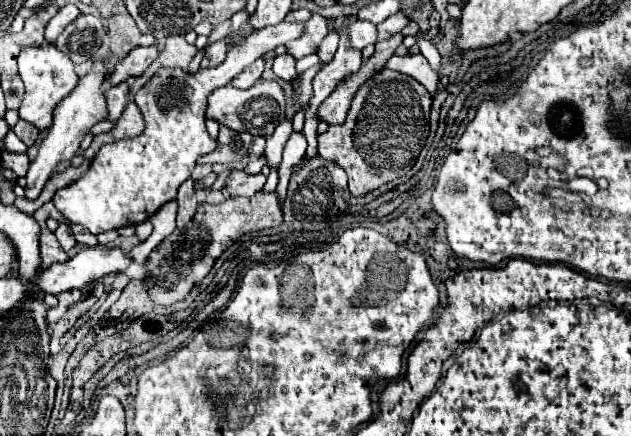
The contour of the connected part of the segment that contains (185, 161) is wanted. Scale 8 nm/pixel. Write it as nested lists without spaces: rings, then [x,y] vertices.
[[[278,23],[266,29],[258,29],[252,31],[246,41],[240,41],[236,45],[232,45],[228,49],[228,55],[224,59],[222,65],[218,67],[210,67],[210,69],[198,69],[196,73],[184,73],[180,67],[162,67],[154,73],[154,77],[134,95],[134,101],[138,105],[138,109],[142,111],[146,129],[136,135],[136,137],[126,137],[122,141],[104,145],[100,149],[100,153],[92,159],[90,169],[78,179],[74,181],[74,185],[68,185],[66,189],[60,189],[54,195],[54,205],[56,209],[72,223],[78,223],[82,227],[86,227],[90,233],[98,235],[102,231],[108,229],[118,229],[118,227],[126,227],[126,225],[136,225],[140,221],[146,221],[148,217],[152,217],[164,203],[174,201],[178,187],[190,177],[196,159],[200,155],[208,155],[216,149],[218,141],[214,137],[210,137],[210,133],[206,131],[206,107],[208,107],[208,97],[214,89],[230,83],[240,71],[244,71],[248,65],[252,65],[258,57],[262,57],[264,53],[272,51],[278,45],[284,45],[296,37],[302,35],[302,23]]]

